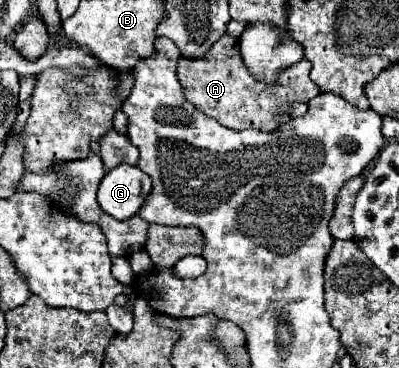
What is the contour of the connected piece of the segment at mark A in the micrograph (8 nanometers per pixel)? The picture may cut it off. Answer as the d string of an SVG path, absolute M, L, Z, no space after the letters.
M224 35L210 47L210 51L202 59L196 59L196 61L180 59L178 81L184 89L186 99L198 109L202 109L206 115L214 117L220 125L236 129L236 131L248 129L248 127L272 131L278 127L276 115L288 113L290 103L310 101L312 97L320 93L318 85L314 85L312 79L308 77L310 69L312 69L312 63L302 59L296 65L284 69L274 85L264 85L248 73L240 57L238 39Z

